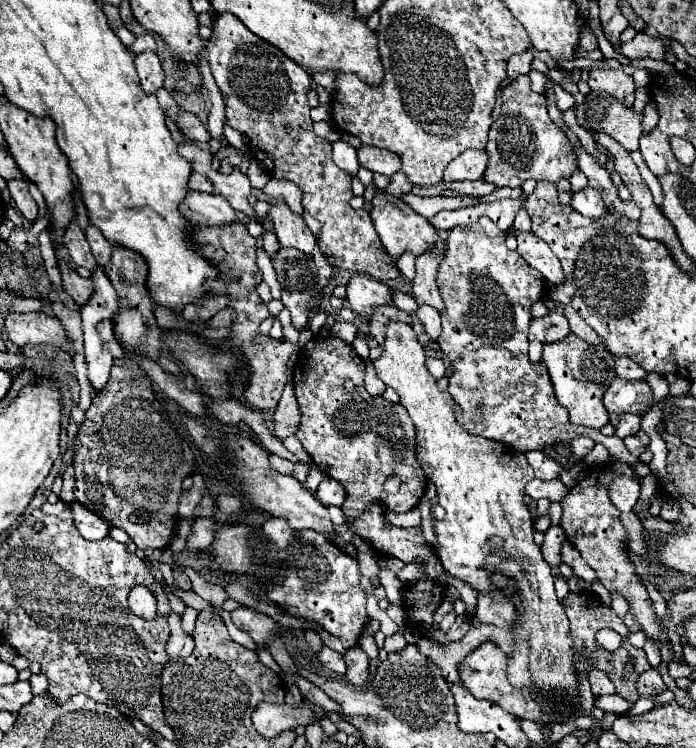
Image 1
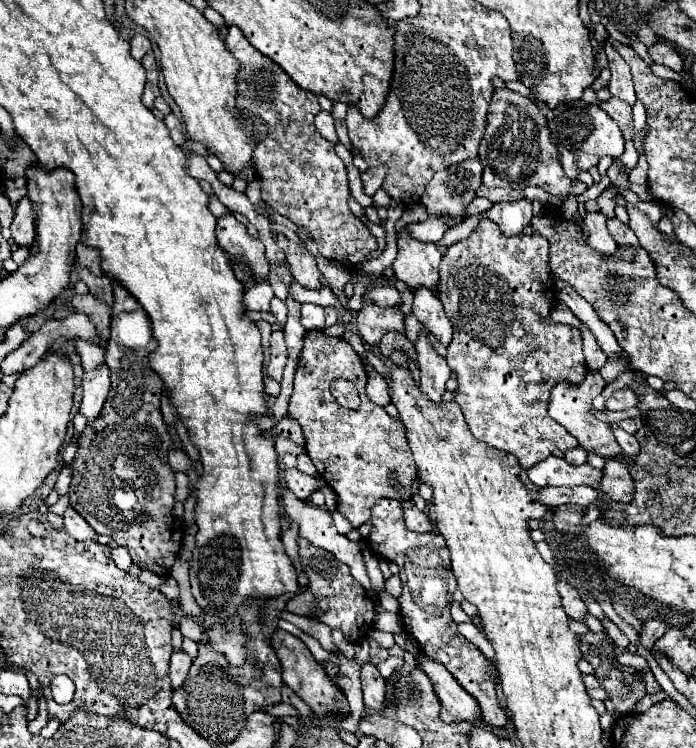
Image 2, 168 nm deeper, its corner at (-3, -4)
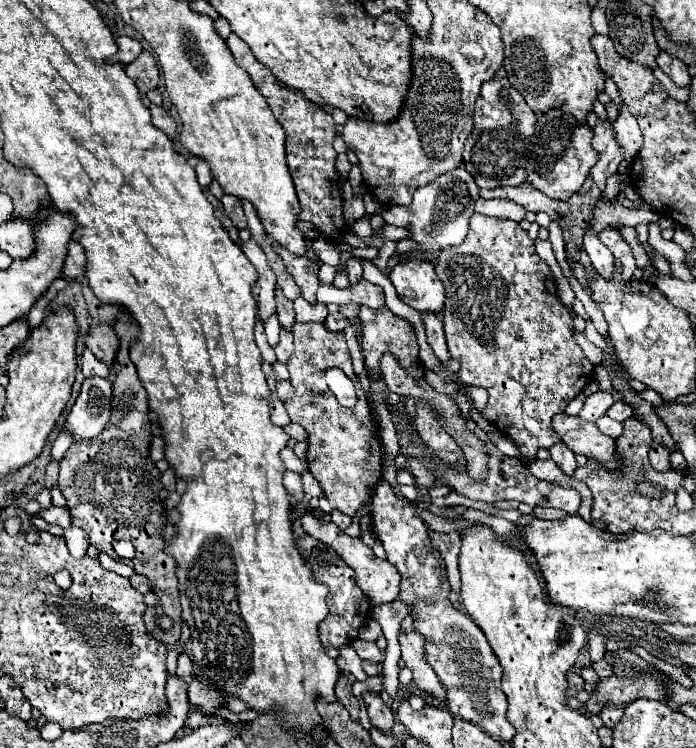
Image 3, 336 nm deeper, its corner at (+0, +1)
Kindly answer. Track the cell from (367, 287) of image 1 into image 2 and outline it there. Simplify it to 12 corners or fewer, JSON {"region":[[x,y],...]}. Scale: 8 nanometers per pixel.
{"region":[[364,305],[356,313],[362,341],[378,347],[390,331],[404,333],[398,307]]}

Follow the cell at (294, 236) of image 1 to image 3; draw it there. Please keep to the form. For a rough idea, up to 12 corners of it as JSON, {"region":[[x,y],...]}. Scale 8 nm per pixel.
{"region":[[273,242],[301,296],[315,304],[321,262],[295,256]]}

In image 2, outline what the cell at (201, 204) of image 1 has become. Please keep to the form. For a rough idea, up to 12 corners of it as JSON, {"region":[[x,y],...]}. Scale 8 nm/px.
{"region":[[232,213],[218,219],[218,243],[248,265],[256,283],[270,265],[260,239],[248,235]]}

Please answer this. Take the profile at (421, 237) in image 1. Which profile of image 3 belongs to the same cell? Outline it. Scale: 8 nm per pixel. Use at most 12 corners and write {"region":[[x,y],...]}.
{"region":[[403,260],[389,274],[399,298],[439,312],[445,290],[427,260]]}

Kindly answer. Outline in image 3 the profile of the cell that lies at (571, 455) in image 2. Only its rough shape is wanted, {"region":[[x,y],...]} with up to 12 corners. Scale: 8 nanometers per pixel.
{"region":[[563,444],[549,448],[553,462],[571,476],[575,454]]}

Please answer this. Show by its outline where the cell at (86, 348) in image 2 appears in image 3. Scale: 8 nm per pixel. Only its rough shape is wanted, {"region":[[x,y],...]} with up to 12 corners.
{"region":[[83,350],[81,370],[89,376],[109,378],[109,366]]}

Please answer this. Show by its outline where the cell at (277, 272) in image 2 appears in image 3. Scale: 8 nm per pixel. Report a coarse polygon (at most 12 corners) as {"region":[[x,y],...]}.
{"region":[[275,288],[277,314],[283,328],[295,324],[295,312],[283,290]]}

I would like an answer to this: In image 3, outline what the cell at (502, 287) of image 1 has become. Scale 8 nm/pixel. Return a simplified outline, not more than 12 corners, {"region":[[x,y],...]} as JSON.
{"region":[[517,222],[441,250],[441,316],[519,460],[595,372]]}

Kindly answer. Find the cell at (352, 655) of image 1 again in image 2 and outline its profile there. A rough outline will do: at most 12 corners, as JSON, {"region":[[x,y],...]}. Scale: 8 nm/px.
{"region":[[376,665],[362,667],[366,707],[384,711],[386,681]]}

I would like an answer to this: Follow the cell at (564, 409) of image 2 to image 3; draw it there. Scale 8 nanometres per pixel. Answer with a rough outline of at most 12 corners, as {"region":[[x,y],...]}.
{"region":[[561,412],[553,428],[575,454],[619,468],[615,440]]}

